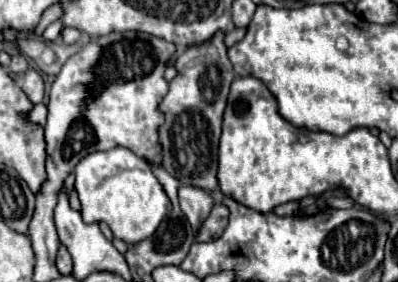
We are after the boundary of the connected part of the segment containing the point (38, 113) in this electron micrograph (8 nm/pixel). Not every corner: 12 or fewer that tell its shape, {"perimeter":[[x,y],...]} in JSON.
{"perimeter":[[33,105],[29,113],[23,113],[25,121],[45,125],[47,107]]}

